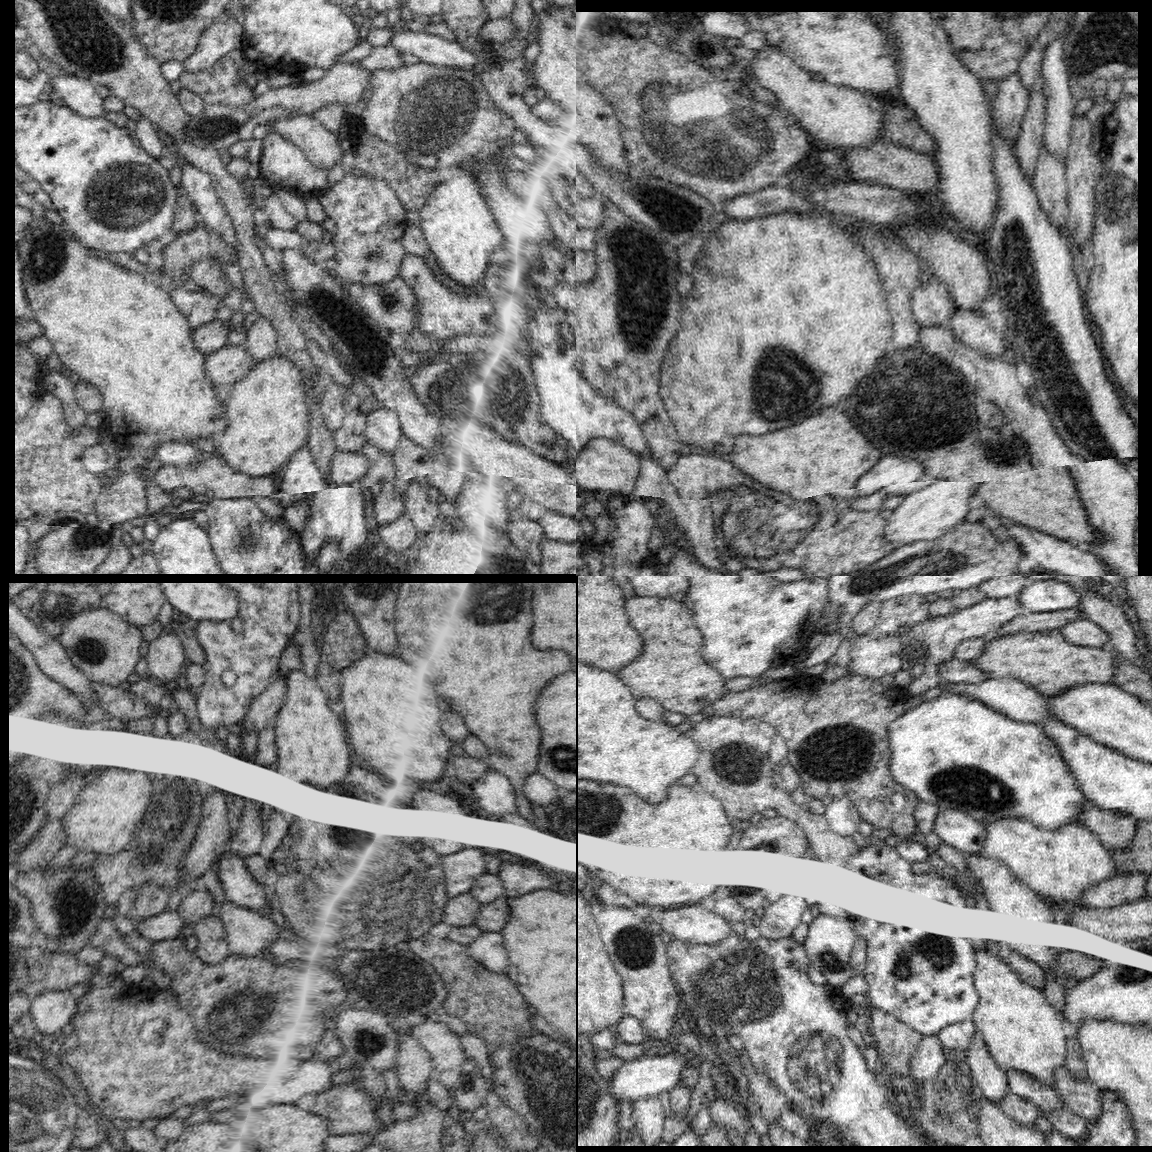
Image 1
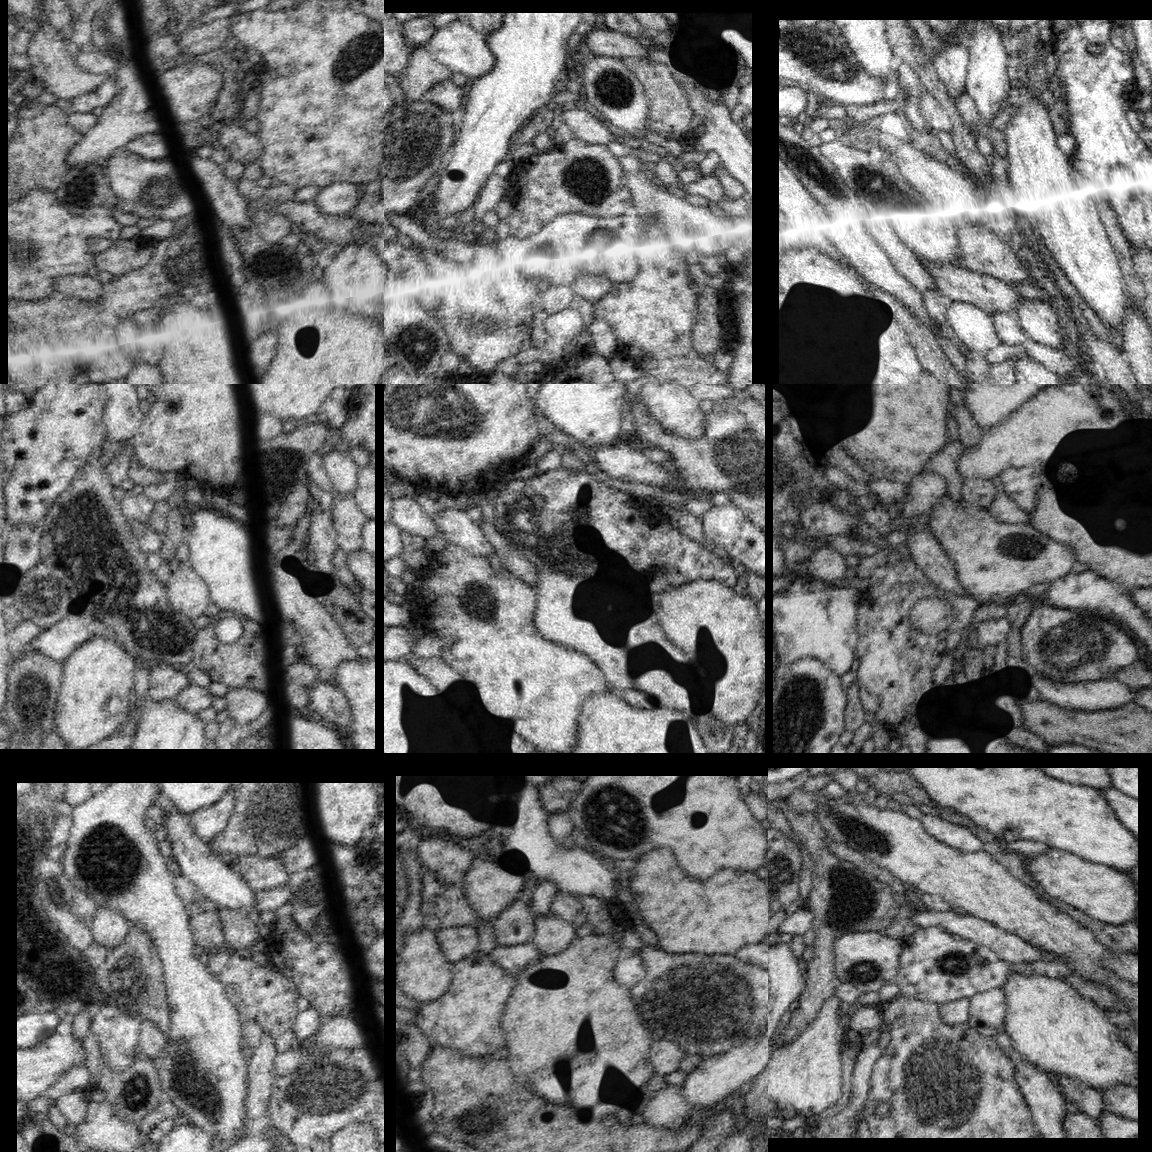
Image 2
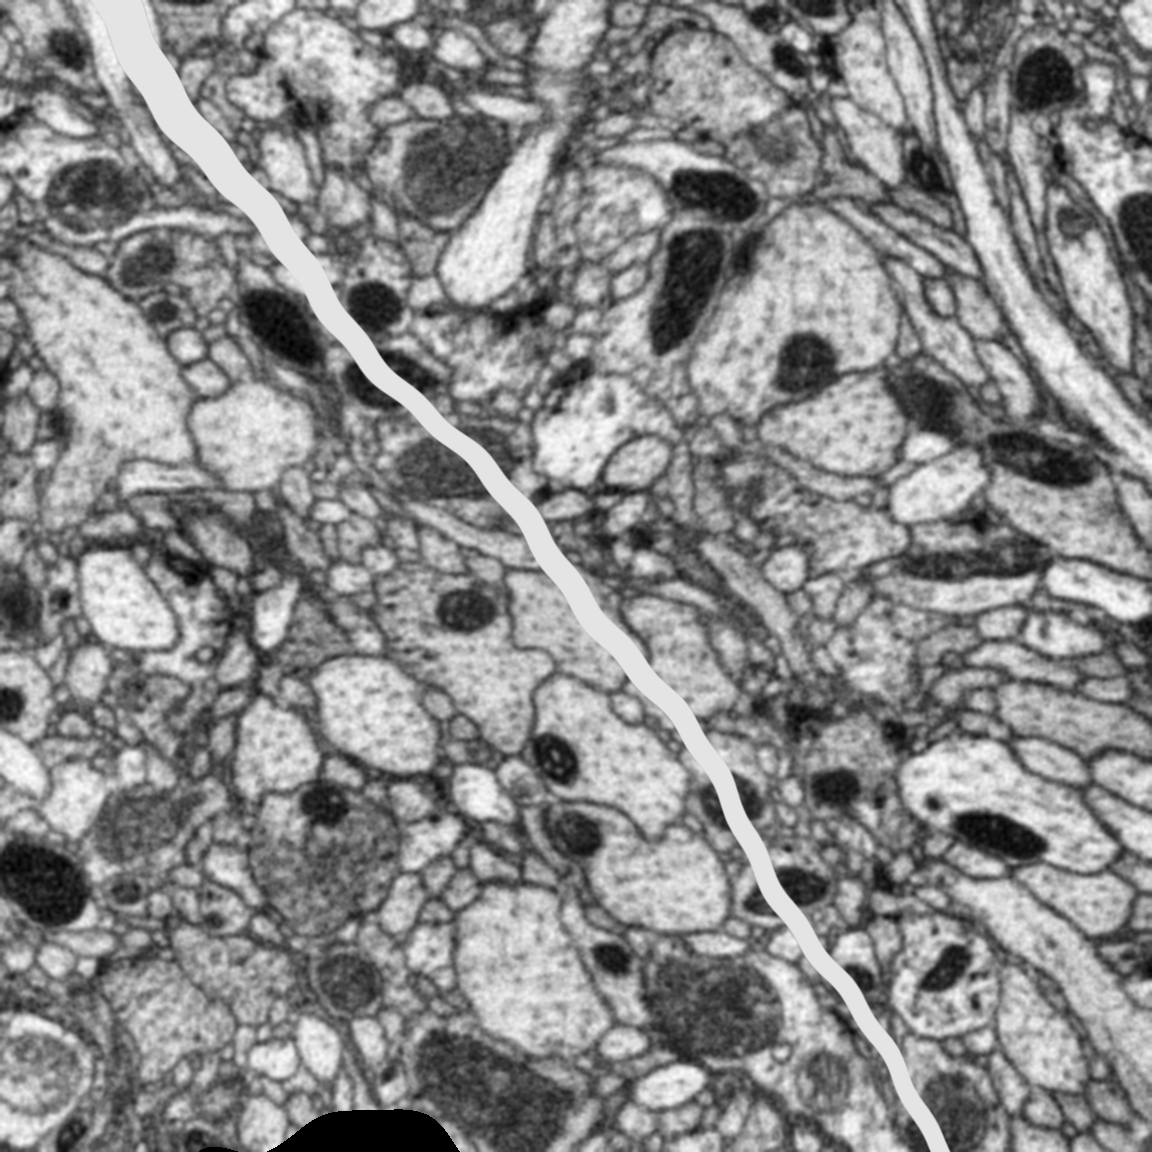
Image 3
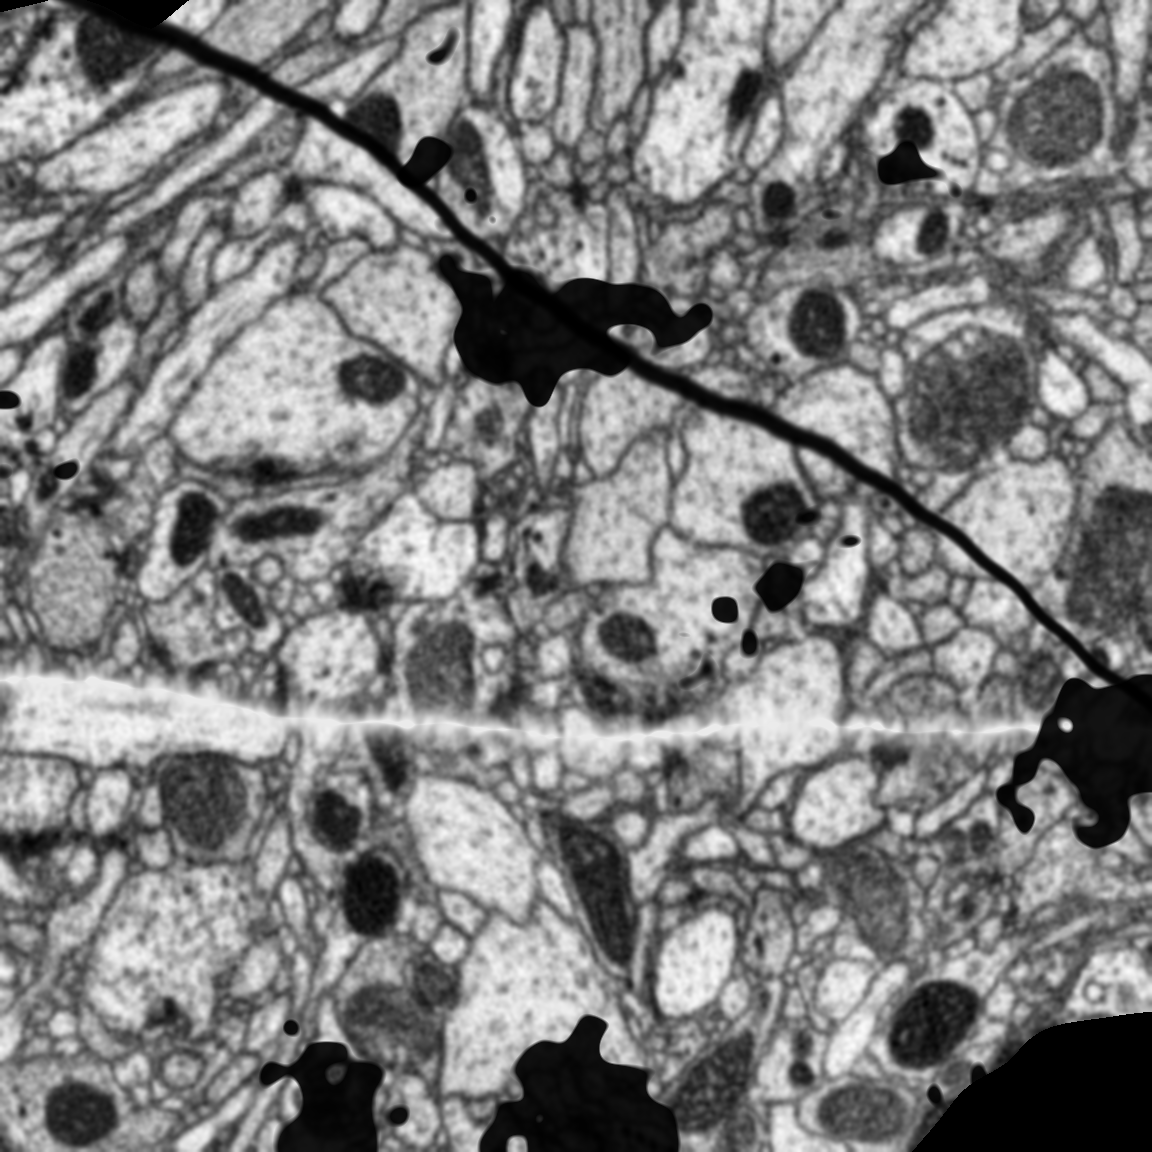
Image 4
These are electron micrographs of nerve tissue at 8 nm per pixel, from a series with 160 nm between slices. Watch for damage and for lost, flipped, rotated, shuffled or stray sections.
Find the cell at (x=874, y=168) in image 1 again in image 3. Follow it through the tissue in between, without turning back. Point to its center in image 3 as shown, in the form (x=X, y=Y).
(x=916, y=201)

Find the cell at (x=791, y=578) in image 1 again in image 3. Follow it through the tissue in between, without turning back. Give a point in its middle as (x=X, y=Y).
(x=787, y=567)

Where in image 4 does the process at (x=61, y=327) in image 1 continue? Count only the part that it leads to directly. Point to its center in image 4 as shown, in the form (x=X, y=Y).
(x=531, y=994)

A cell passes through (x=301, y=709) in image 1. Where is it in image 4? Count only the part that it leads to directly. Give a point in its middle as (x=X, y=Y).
(x=836, y=805)

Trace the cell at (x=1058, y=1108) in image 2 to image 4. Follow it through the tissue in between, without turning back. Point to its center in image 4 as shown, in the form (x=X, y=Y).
(x=1036, y=43)

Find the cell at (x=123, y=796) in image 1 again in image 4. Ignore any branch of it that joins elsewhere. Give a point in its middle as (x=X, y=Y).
(x=840, y=987)

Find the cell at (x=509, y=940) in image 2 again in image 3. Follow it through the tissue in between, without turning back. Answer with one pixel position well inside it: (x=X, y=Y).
(x=463, y=891)

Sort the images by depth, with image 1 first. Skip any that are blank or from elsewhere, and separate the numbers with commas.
1, 3, 4, 2

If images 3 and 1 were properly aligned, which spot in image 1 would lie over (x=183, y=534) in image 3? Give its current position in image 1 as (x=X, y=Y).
(x=264, y=511)

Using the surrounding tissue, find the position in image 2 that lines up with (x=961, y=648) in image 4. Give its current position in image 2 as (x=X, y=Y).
(x=434, y=950)

